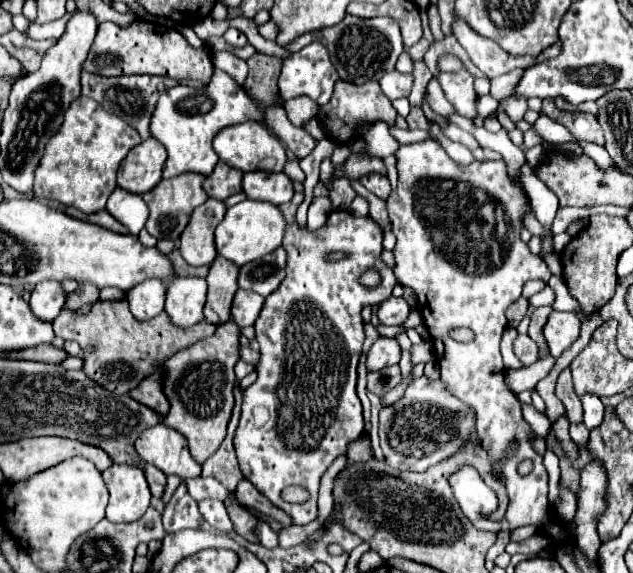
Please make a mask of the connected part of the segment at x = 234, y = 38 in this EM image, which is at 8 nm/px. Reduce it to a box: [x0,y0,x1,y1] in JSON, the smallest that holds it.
[224,28,248,46]

